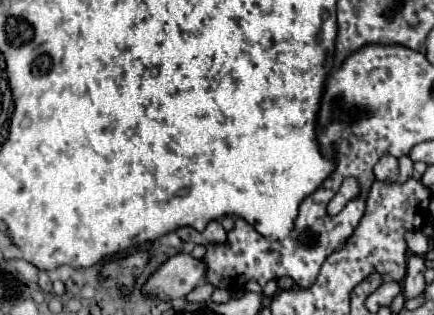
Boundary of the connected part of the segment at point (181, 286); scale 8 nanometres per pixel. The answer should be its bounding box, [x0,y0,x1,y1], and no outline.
[143,253,205,299]

